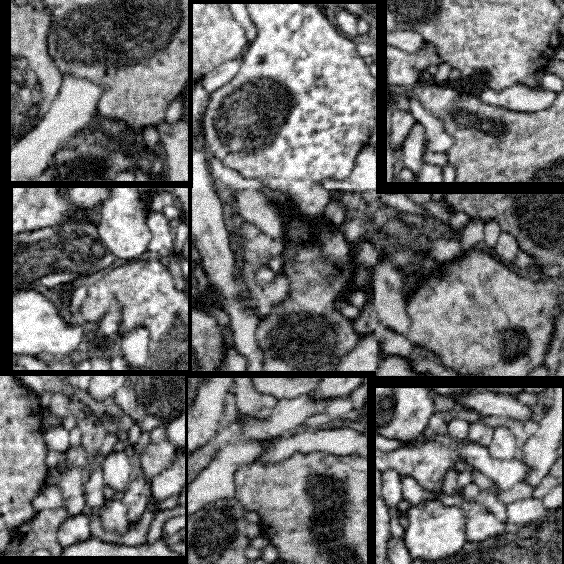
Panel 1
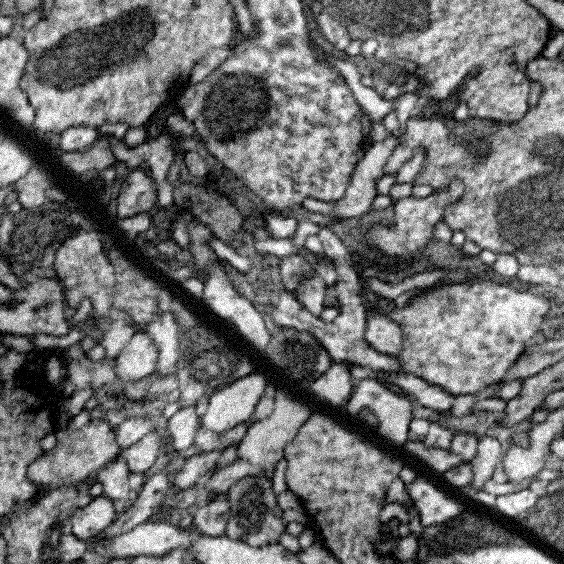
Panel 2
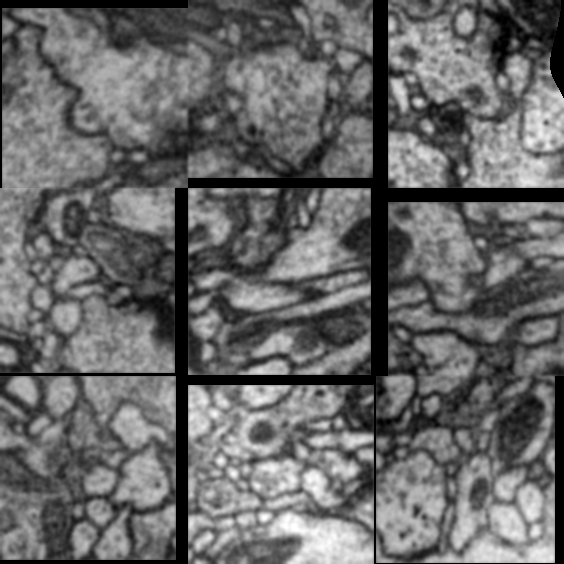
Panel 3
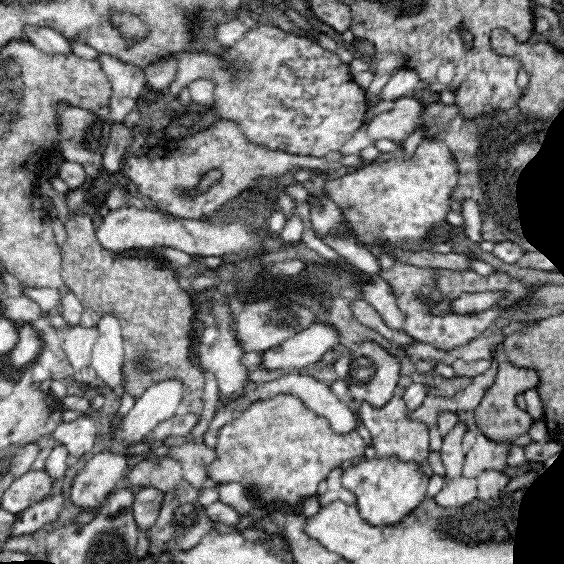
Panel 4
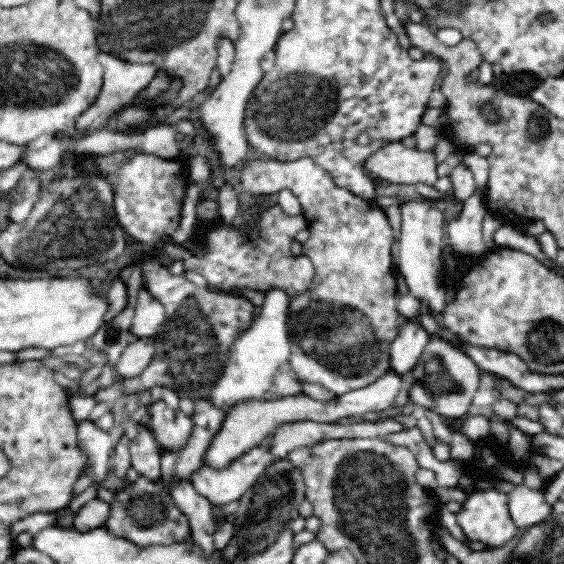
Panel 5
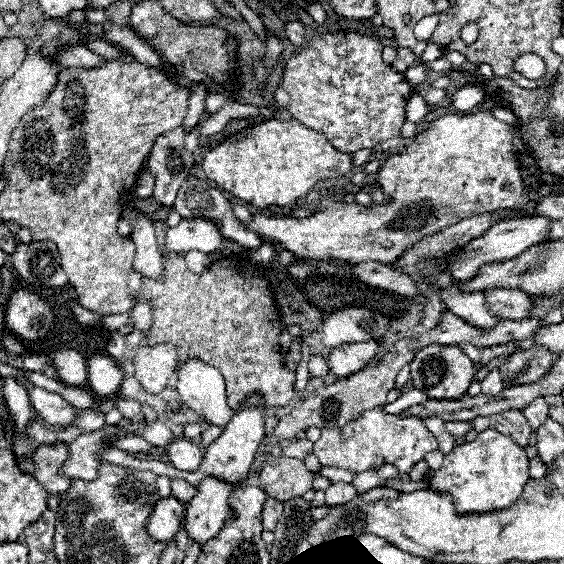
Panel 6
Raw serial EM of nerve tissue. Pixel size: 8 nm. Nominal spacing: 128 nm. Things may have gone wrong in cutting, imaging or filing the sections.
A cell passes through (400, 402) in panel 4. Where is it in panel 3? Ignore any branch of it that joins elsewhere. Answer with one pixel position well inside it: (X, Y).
(439, 441)

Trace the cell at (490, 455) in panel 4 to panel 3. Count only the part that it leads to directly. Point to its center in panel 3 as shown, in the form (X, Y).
(506, 484)

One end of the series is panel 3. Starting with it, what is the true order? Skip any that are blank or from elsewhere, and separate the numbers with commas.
3, 6, 4, 2, 1, 5

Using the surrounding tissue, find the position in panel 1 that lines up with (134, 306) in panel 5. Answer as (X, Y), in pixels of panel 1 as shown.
(119, 321)

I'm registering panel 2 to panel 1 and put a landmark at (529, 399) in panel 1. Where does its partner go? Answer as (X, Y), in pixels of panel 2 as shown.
(513, 396)

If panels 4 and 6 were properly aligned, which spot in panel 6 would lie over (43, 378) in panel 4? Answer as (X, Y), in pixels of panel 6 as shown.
(119, 406)

